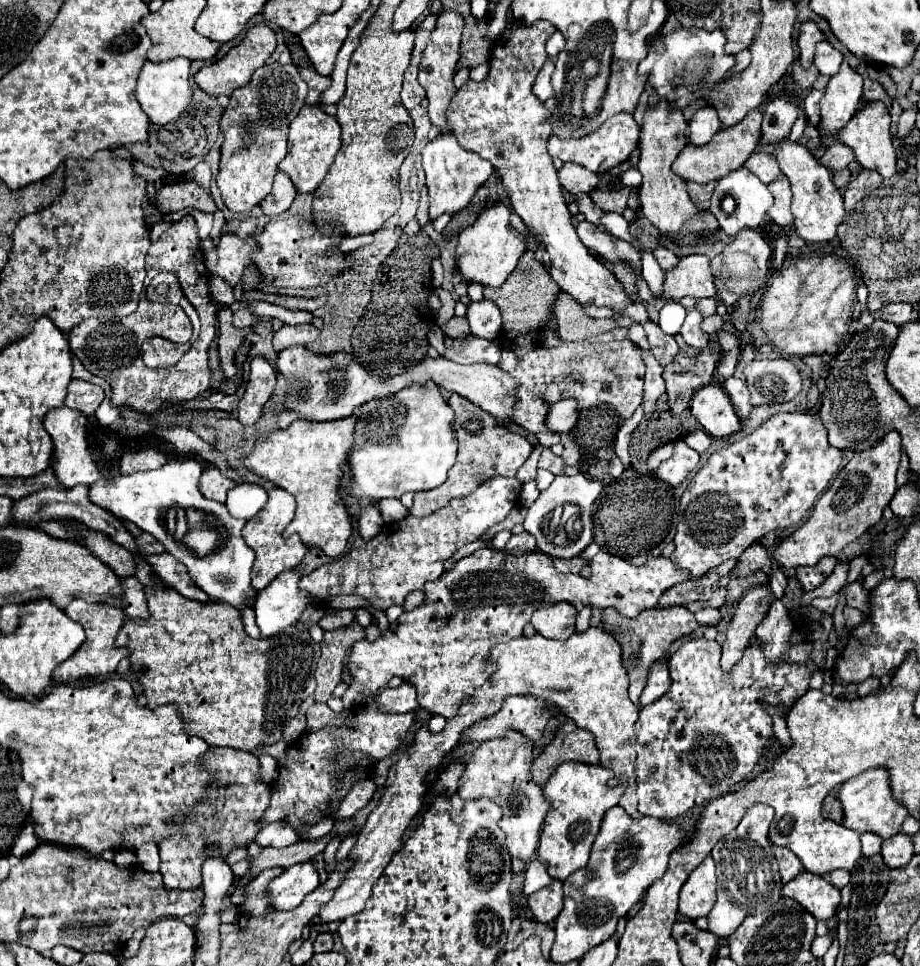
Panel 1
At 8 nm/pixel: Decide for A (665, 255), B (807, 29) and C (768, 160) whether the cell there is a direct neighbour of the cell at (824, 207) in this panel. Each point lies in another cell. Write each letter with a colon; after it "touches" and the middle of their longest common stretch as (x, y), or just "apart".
A: apart
B: apart
C: touches (778, 164)

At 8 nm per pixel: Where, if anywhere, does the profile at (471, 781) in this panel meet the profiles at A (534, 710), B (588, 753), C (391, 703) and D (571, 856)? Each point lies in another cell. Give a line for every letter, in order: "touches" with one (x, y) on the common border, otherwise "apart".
A: touches (507, 734)
B: touches (531, 775)
C: apart
D: touches (543, 818)

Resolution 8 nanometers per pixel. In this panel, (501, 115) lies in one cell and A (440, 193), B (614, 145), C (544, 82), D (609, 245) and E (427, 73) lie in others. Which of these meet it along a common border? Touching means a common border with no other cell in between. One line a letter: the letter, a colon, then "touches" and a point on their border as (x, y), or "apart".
A: touches (473, 151)
B: touches (547, 148)
C: touches (535, 80)
D: touches (584, 243)
E: touches (446, 111)

